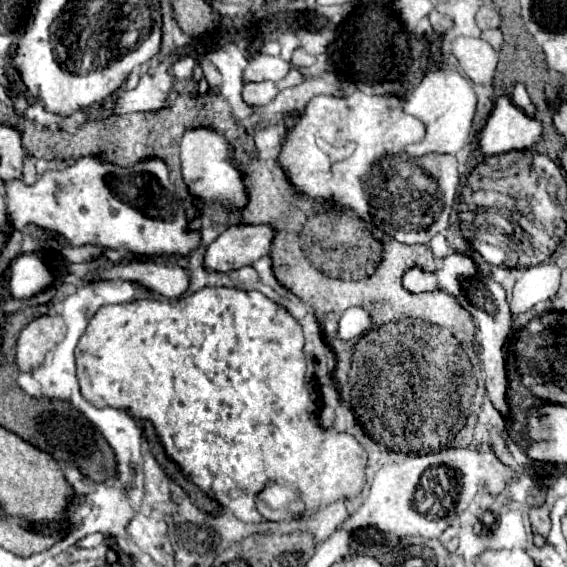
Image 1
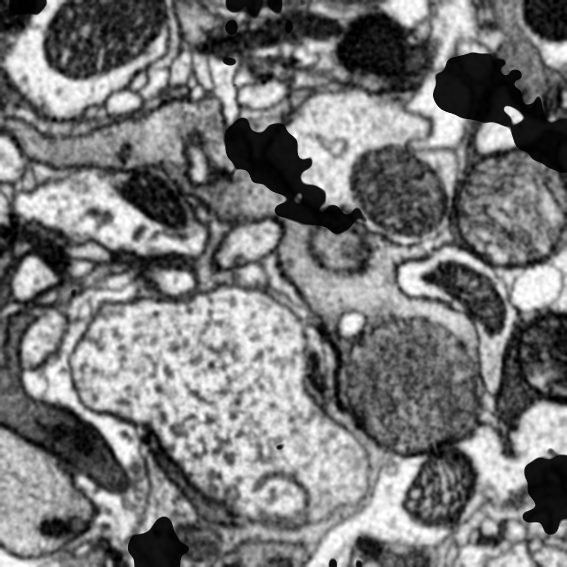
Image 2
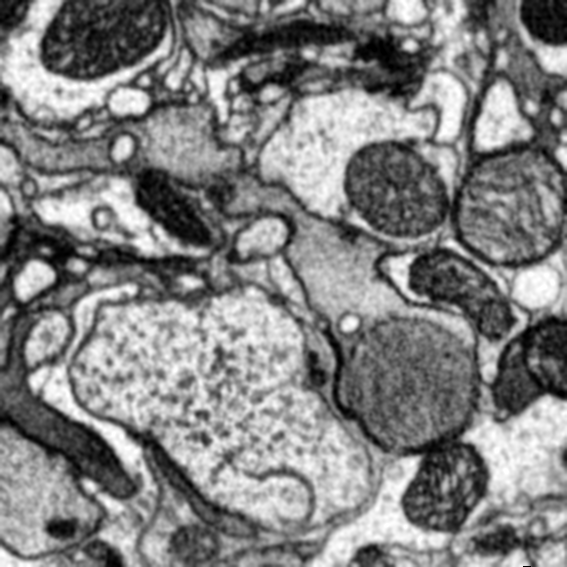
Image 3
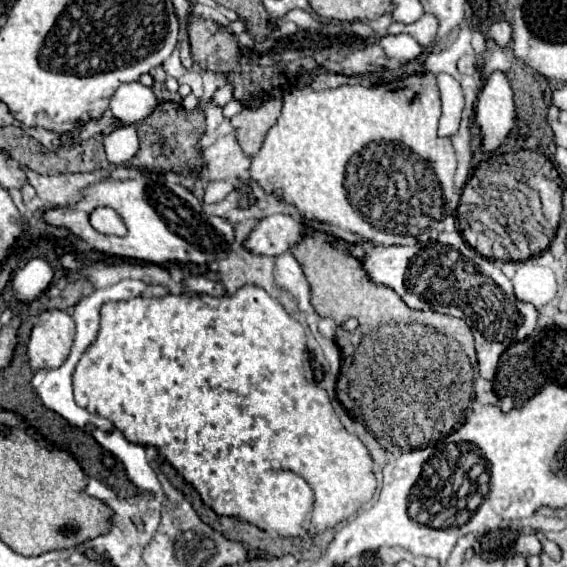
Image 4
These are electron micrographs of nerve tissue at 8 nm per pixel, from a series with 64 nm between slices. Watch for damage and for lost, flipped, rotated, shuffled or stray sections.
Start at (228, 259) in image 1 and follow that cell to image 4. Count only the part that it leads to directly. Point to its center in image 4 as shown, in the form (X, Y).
(273, 236)

